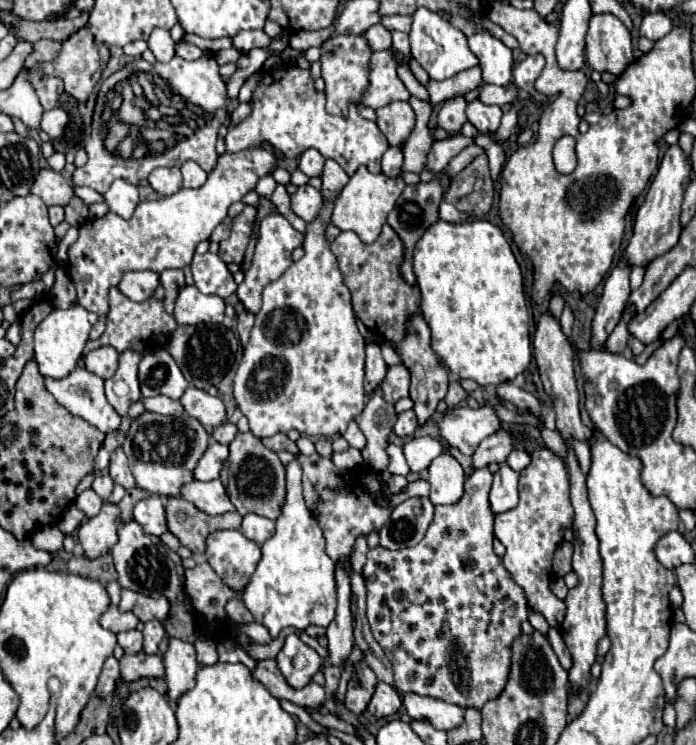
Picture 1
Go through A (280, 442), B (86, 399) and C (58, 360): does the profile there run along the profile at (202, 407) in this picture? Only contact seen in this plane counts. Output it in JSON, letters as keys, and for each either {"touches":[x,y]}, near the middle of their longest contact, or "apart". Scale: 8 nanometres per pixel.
{"A":"apart","B":"apart","C":"apart"}

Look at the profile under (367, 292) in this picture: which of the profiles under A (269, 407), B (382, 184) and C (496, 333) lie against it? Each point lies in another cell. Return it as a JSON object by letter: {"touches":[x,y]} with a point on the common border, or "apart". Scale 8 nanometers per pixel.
{"A":{"touches":[344,281]},"B":{"touches":[360,237]},"C":{"touches":[420,296]}}

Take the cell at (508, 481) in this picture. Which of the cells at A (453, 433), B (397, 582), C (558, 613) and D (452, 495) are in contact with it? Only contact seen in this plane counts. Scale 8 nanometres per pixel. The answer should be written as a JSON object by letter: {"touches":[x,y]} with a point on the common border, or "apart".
{"A":"apart","B":{"touches":[488,496]},"C":{"touches":[517,495]},"D":"apart"}

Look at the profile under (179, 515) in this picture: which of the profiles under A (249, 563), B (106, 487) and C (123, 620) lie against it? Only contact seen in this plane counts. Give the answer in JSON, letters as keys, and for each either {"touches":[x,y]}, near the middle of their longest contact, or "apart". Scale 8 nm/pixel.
{"A":{"touches":[213,532]},"B":"apart","C":"apart"}

